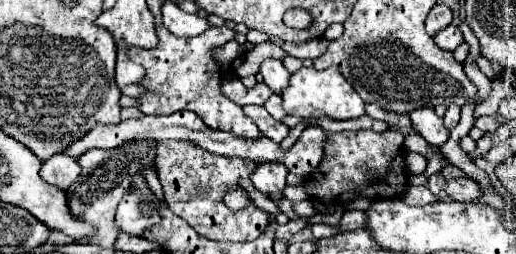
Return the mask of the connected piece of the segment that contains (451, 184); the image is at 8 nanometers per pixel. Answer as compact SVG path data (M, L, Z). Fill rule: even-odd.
M469 177L447 179L447 183L445 183L443 189L455 201L477 201L479 195L481 195L479 185L473 179L469 179Z

